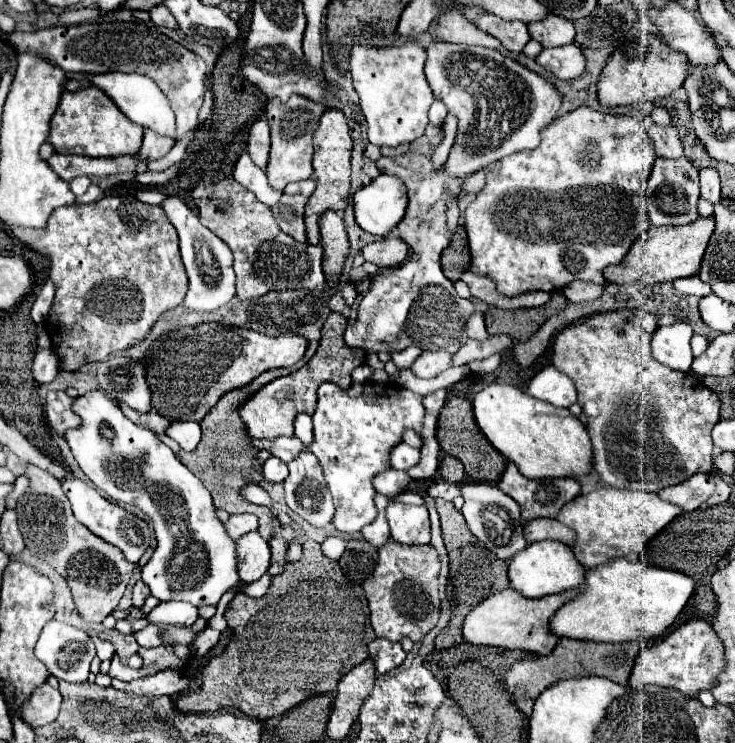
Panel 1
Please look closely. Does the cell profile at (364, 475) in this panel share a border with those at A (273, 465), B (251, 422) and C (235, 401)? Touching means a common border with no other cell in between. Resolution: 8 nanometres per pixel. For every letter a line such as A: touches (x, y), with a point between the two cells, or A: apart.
A: touches (280, 458)
B: touches (323, 383)
C: touches (255, 445)

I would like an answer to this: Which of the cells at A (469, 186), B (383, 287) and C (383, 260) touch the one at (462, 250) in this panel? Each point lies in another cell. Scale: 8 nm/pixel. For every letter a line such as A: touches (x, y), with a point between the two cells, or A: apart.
A: apart
B: touches (440, 262)
C: apart

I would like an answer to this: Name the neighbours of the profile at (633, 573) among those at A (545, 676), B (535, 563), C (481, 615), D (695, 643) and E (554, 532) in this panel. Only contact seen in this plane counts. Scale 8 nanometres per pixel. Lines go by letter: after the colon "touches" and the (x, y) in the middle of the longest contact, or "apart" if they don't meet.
A: touches (599, 641)
B: touches (583, 578)
C: touches (556, 610)
D: touches (664, 634)
E: apart

